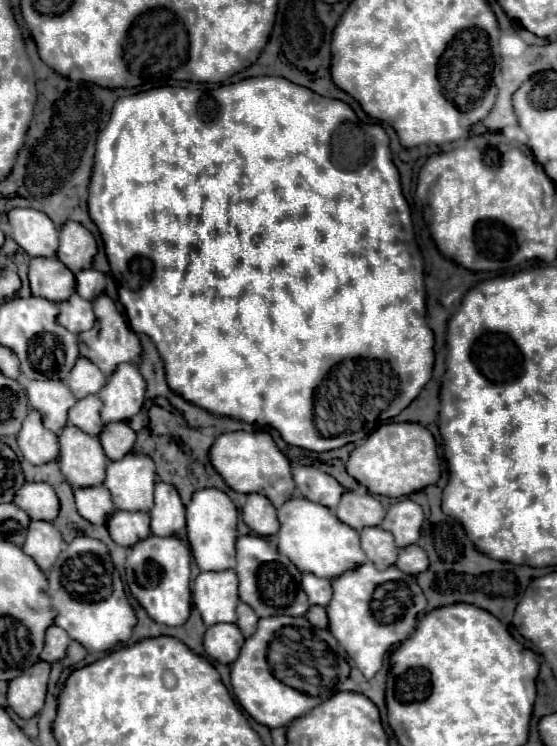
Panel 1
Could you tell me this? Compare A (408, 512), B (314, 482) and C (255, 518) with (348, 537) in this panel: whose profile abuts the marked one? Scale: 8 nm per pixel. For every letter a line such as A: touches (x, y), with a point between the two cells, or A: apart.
A: apart
B: touches (315, 502)
C: touches (278, 522)

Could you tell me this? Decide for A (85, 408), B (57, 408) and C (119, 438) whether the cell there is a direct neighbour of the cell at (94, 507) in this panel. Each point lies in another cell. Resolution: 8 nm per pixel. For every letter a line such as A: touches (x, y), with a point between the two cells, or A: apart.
A: apart
B: apart
C: apart

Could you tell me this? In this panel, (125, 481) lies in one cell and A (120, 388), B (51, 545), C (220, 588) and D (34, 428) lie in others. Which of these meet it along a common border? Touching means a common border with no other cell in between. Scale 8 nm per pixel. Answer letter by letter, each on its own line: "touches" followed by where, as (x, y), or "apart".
A: apart
B: apart
C: apart
D: apart

